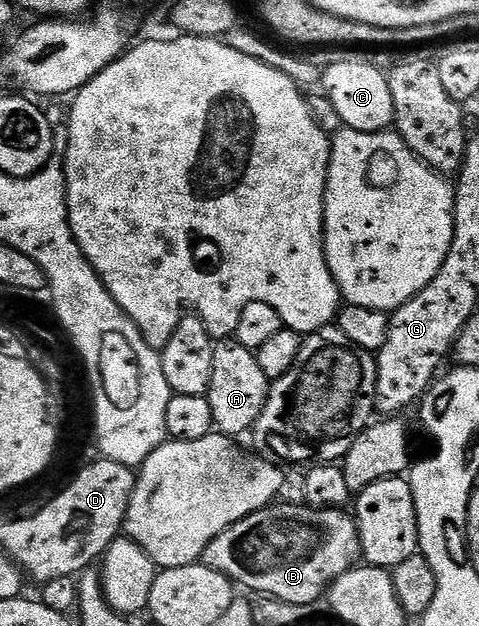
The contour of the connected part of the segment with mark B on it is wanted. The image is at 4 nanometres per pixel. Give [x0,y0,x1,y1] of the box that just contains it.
[203,504,361,607]

